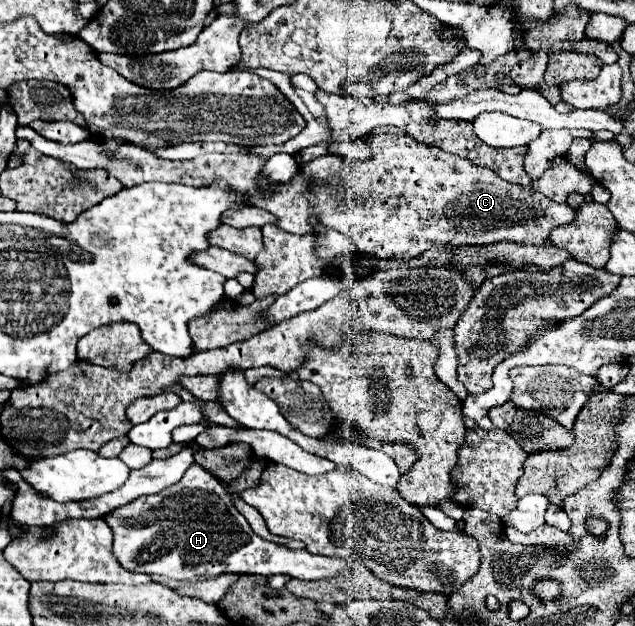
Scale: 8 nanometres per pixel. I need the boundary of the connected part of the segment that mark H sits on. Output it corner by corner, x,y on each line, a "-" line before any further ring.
192,464
184,474
184,478
174,486
152,496
140,496
134,502
106,514
104,520
114,530
112,550
120,566
130,572
142,572
148,576
166,576
174,580
198,580
198,578
212,578
220,574
262,574
262,576
288,574
300,580
320,580
320,578
332,578
338,572
346,570
348,566
348,560
344,558
326,558
326,556
310,554
308,550
290,550
286,546
256,536
250,524
246,522
246,518
234,508
224,486
198,464

